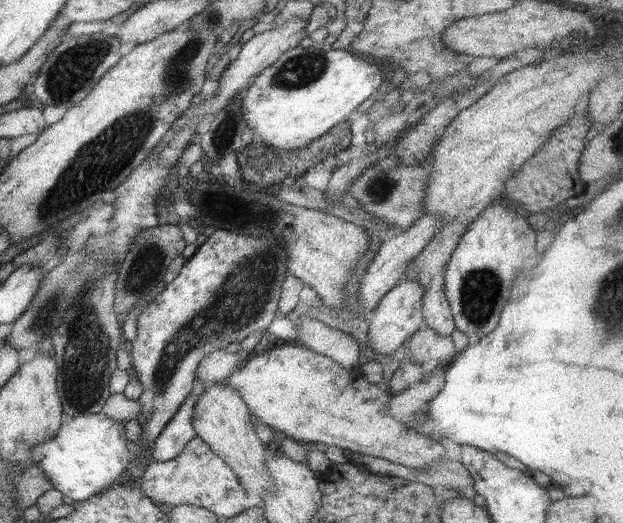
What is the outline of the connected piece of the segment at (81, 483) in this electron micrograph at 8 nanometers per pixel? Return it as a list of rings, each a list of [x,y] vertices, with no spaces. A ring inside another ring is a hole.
[[[103,412],[75,418],[64,416],[57,437],[31,447],[34,463],[31,465],[37,466],[46,475],[55,490],[75,502],[85,501],[116,484],[134,458],[127,449],[124,424],[108,418]]]

